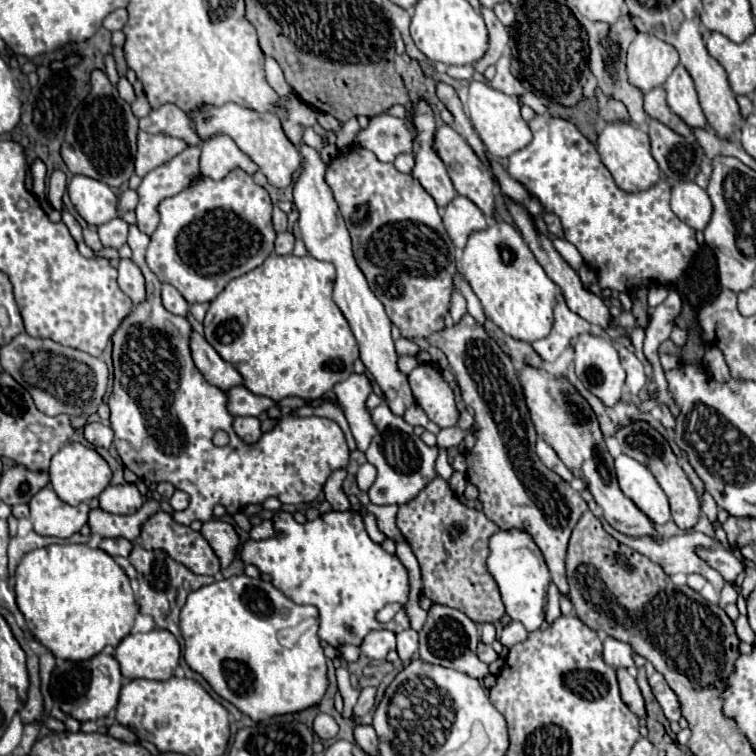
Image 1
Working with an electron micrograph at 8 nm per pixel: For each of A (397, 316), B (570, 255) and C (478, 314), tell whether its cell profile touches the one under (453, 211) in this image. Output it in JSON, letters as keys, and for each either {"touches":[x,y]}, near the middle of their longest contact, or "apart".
{"A":{"touches":[447,233]},"B":"apart","C":"apart"}

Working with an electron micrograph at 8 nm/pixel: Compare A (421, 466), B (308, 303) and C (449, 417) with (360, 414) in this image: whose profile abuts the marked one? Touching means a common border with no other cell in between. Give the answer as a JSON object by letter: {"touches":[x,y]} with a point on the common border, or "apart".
{"A":{"touches":[376,430]},"B":{"touches":[342,380]},"C":"apart"}

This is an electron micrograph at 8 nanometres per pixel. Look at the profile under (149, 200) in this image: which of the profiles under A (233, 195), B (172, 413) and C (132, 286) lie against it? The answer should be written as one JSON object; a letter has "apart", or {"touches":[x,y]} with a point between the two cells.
{"A":{"touches":[167,197]},"B":{"touches":[142,230]},"C":"apart"}

